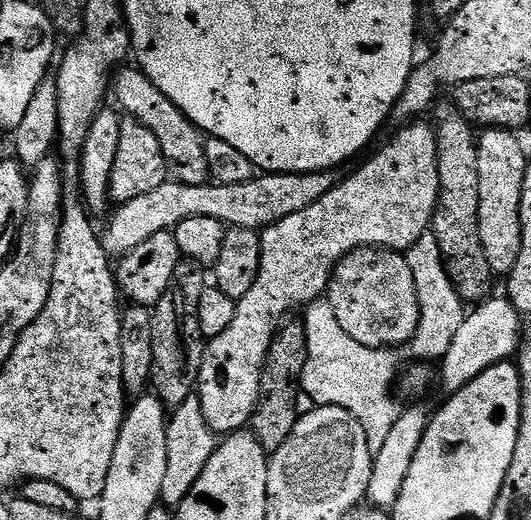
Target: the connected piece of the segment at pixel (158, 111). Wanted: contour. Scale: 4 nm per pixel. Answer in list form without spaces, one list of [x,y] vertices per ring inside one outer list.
[[[138,68],[122,70],[120,69],[113,78],[113,98],[120,102],[118,105],[121,107],[122,113],[138,119],[157,136],[170,173],[178,181],[185,185],[195,186],[206,183],[209,178],[207,147],[199,127],[193,125],[179,111],[177,104],[173,104],[173,100],[169,100],[169,96],[165,96],[165,92],[161,92],[161,88],[154,86],[142,70]]]

